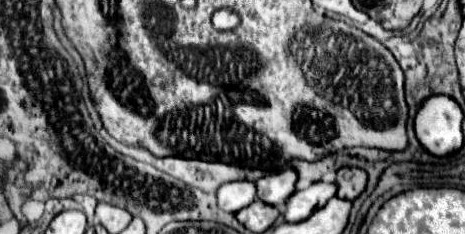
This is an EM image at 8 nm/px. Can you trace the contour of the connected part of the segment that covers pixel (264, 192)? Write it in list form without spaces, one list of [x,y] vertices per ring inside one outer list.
[[[291,168],[279,172],[279,174],[271,174],[271,176],[259,178],[255,182],[257,184],[257,198],[261,202],[265,202],[265,204],[281,206],[293,194],[295,180],[297,180],[297,174]]]

